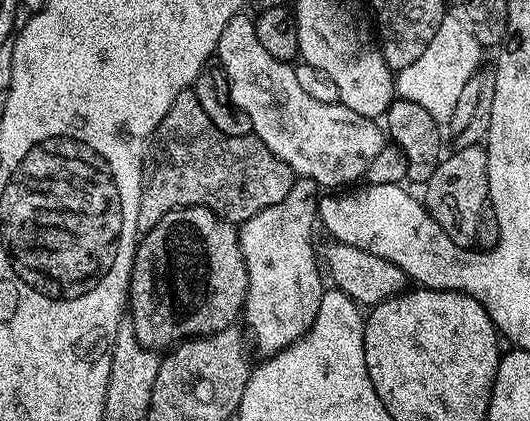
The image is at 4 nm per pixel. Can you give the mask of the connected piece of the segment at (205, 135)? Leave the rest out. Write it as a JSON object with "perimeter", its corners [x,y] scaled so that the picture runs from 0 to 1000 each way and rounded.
{"perimeter":[[[357,214],[328,233],[328,252],[313,261],[313,280],[298,290],[287,321],[275,363],[257,549],[264,556],[279,551],[313,508],[351,489],[394,494],[421,523],[434,523],[451,537],[494,499],[534,487],[534,475],[551,456],[551,428],[555,430],[555,411],[481,318],[438,323],[411,309],[411,299],[404,299],[381,257],[381,242],[374,242],[368,216]]]}

